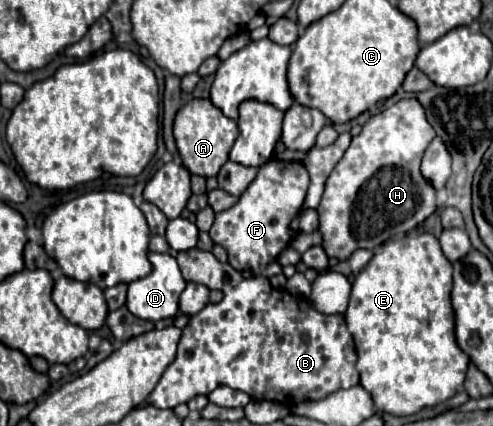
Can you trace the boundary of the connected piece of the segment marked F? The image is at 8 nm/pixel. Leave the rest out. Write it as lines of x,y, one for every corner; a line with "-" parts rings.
270,159
260,167
258,177
248,185
240,201
222,213
216,213
210,237
228,251
228,263
234,269
256,273
278,259
282,249
286,249
296,237
290,223
302,211
308,183
308,173
298,161

